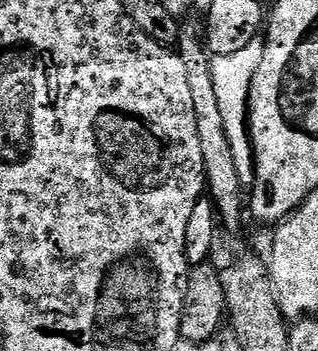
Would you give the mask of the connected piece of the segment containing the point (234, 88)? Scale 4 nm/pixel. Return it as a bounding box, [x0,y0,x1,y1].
[211,40,263,187]

